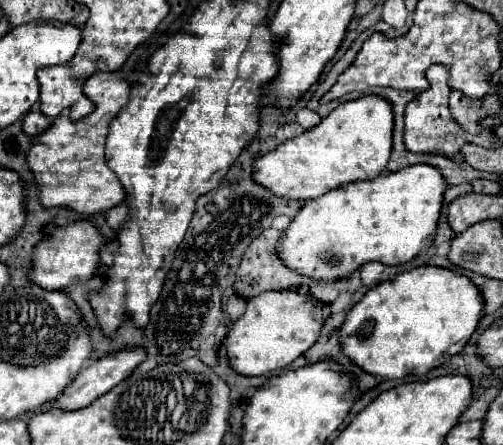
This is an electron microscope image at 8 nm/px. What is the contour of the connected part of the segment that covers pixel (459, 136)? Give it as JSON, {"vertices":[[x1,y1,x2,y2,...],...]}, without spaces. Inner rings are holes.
{"vertices":[[431,65,427,79,431,87,419,93,405,109,405,145,415,153,443,153,453,161,463,161,463,157,459,157,459,151,467,143,467,133,463,131,463,127,459,127,459,123,455,123,455,119,451,119,451,111,447,107,451,93,449,73,443,69,443,65]]}

